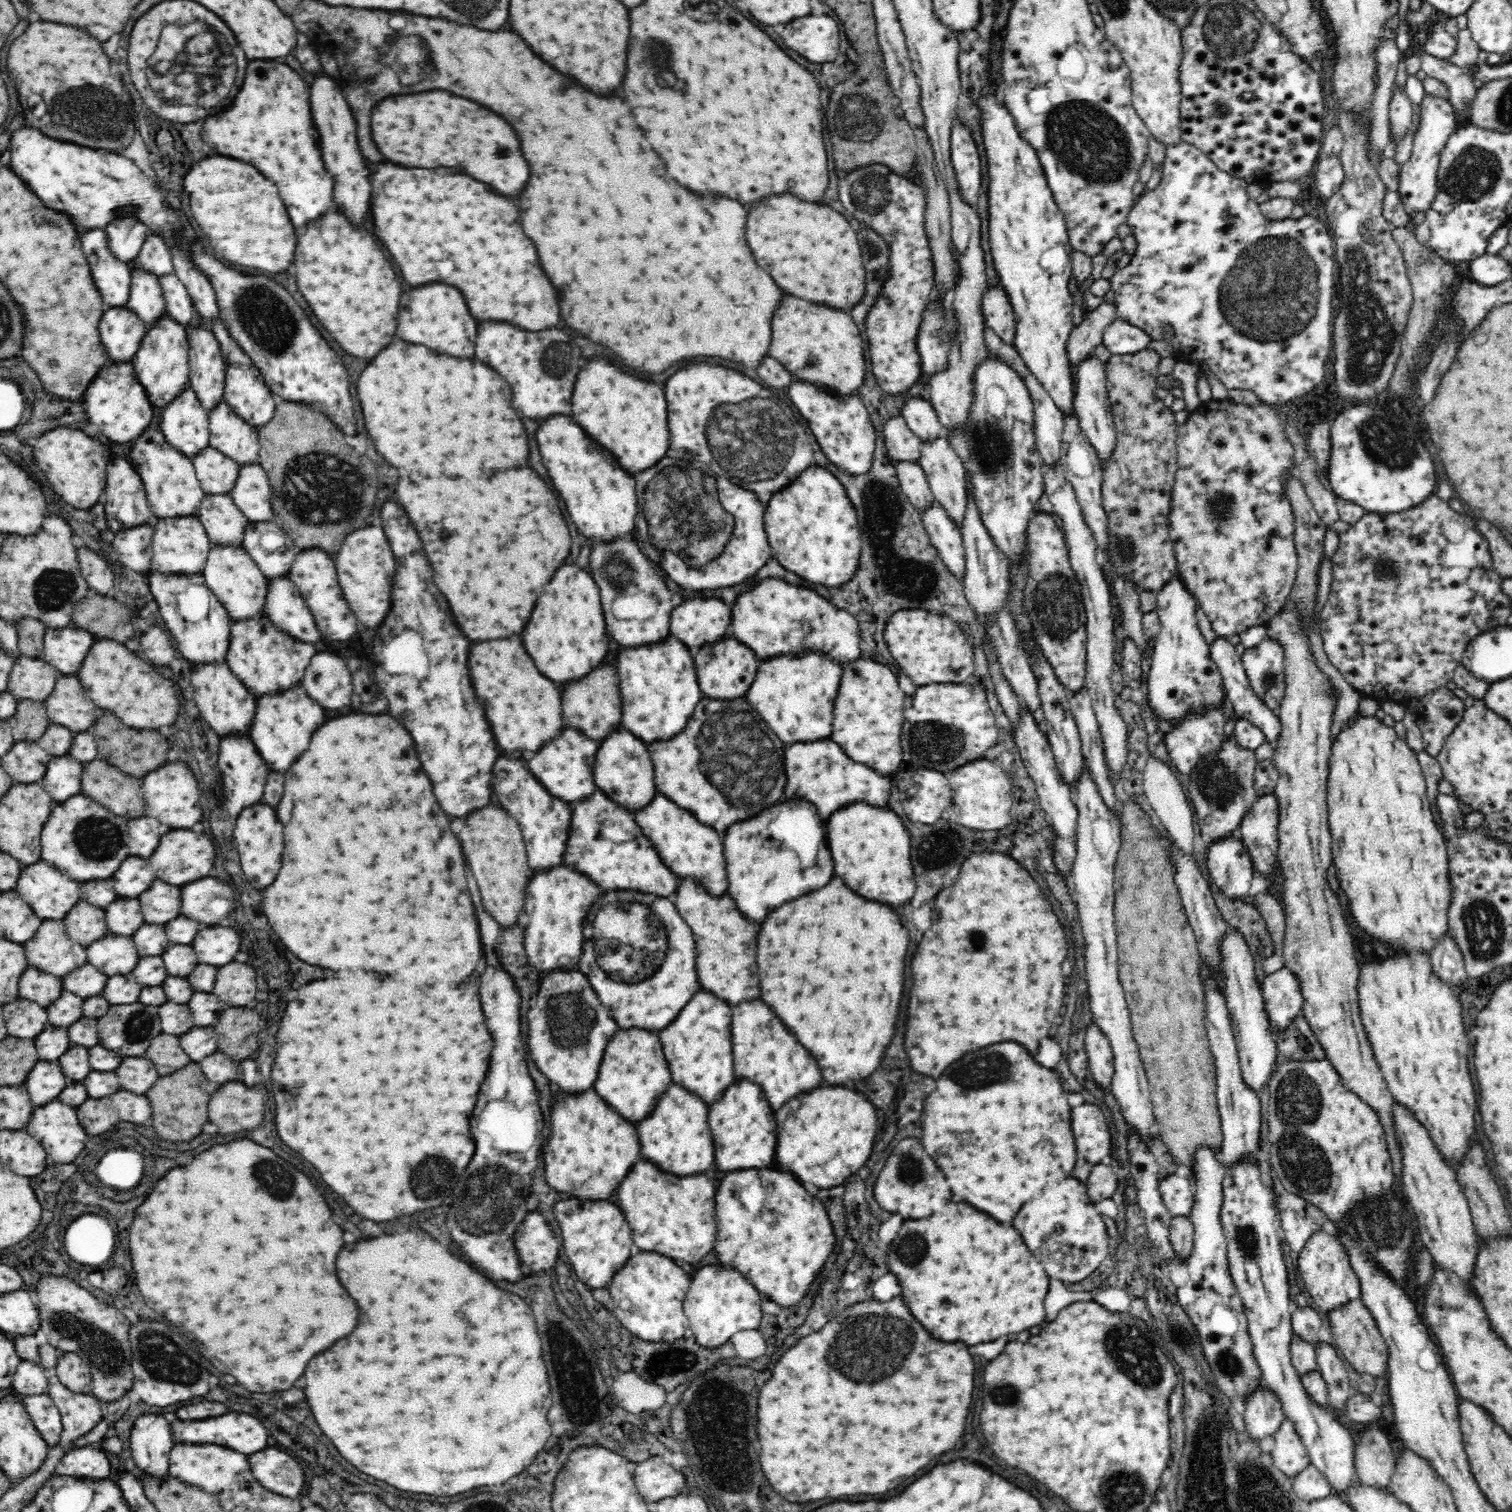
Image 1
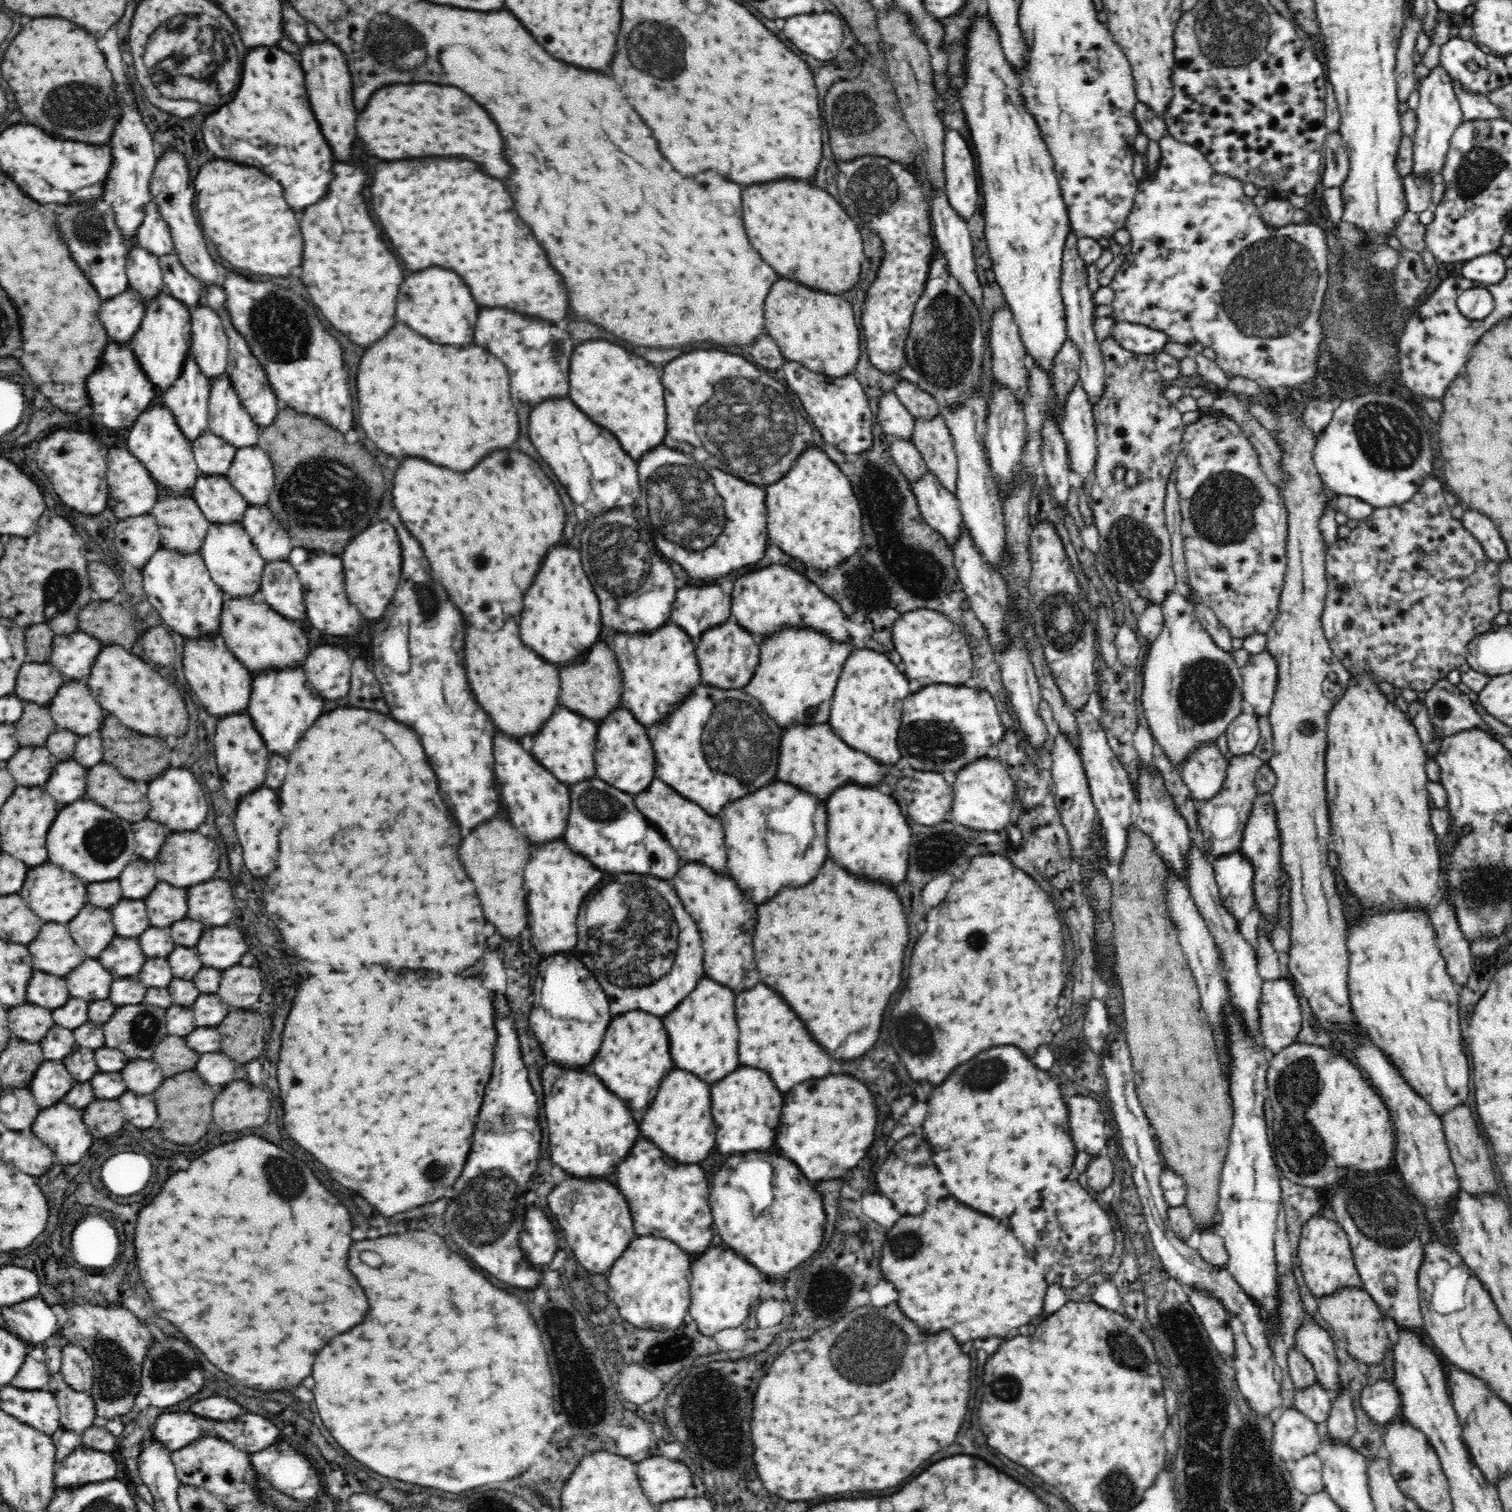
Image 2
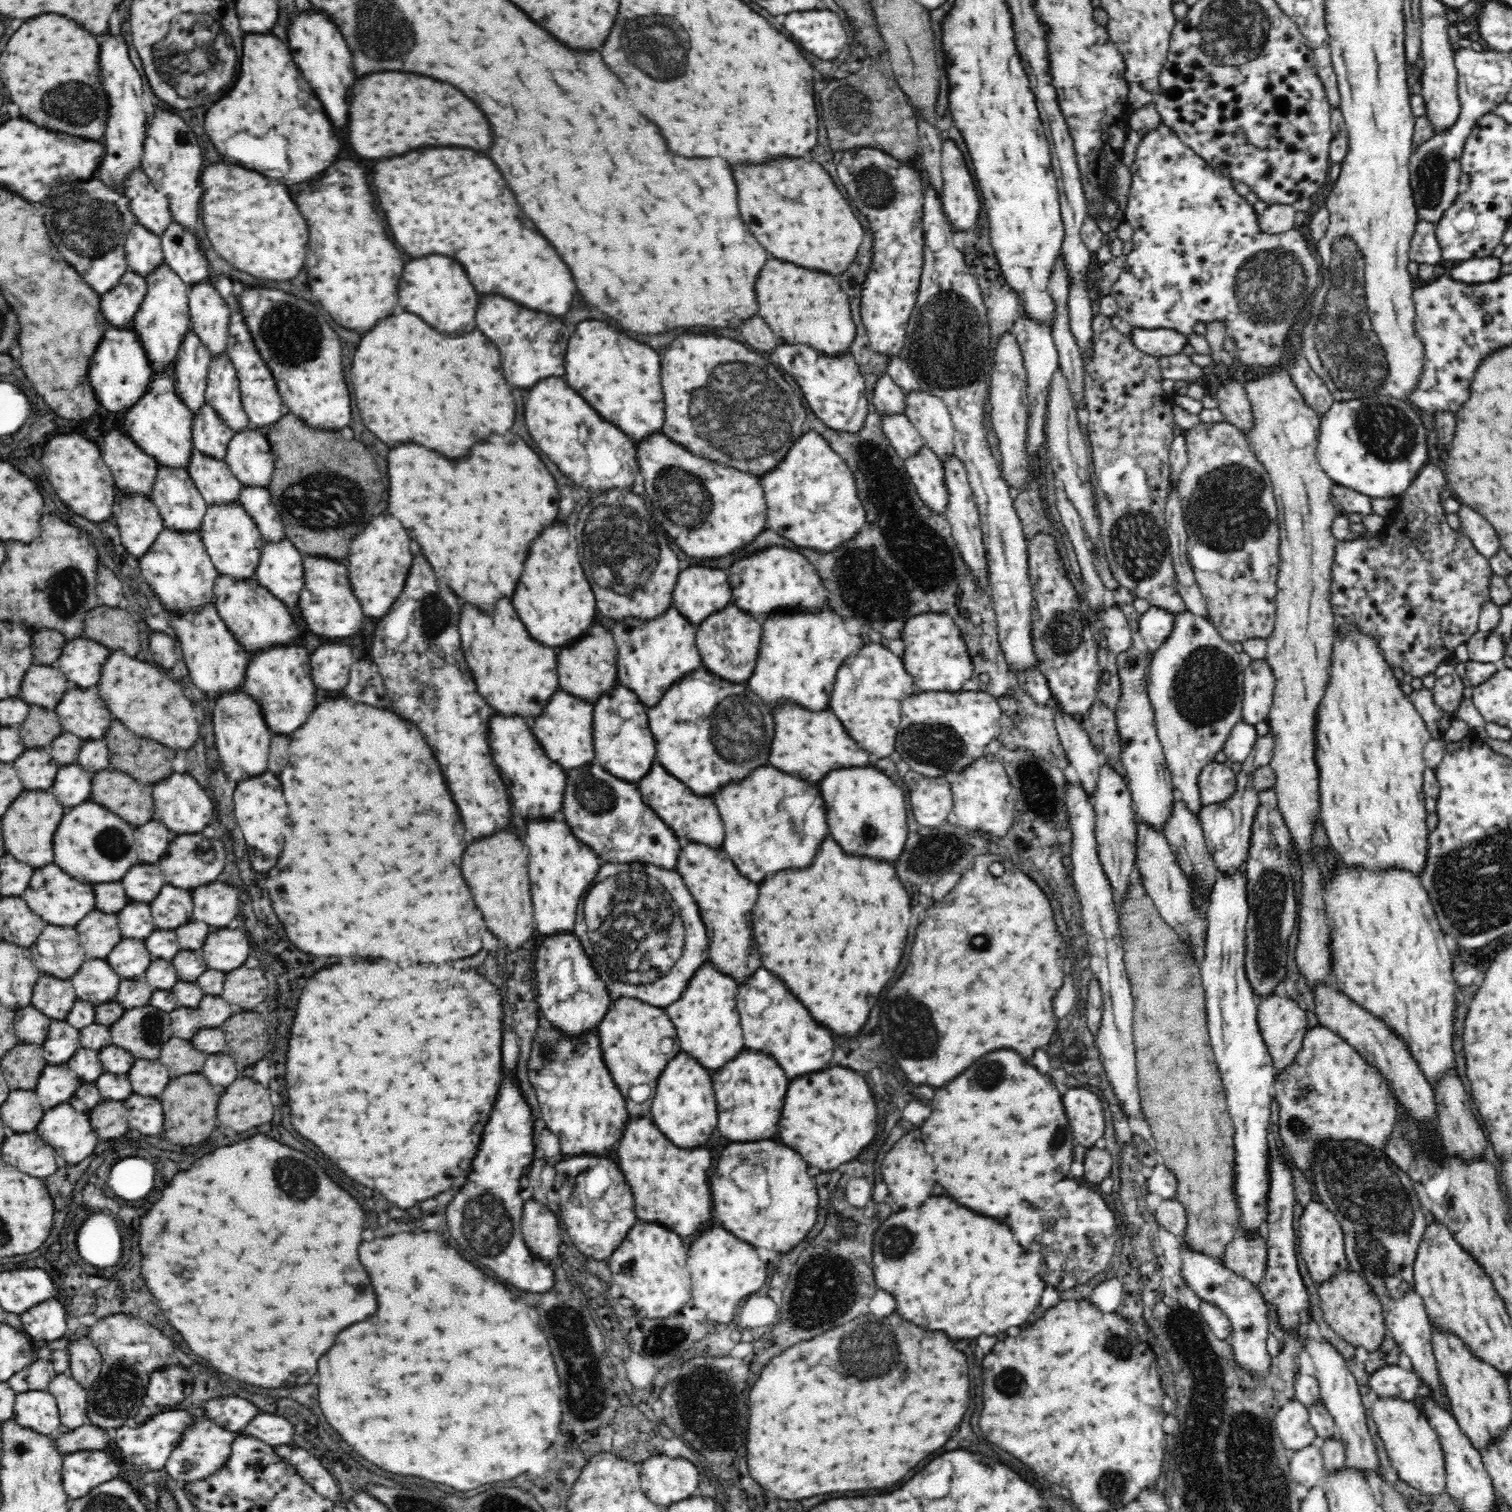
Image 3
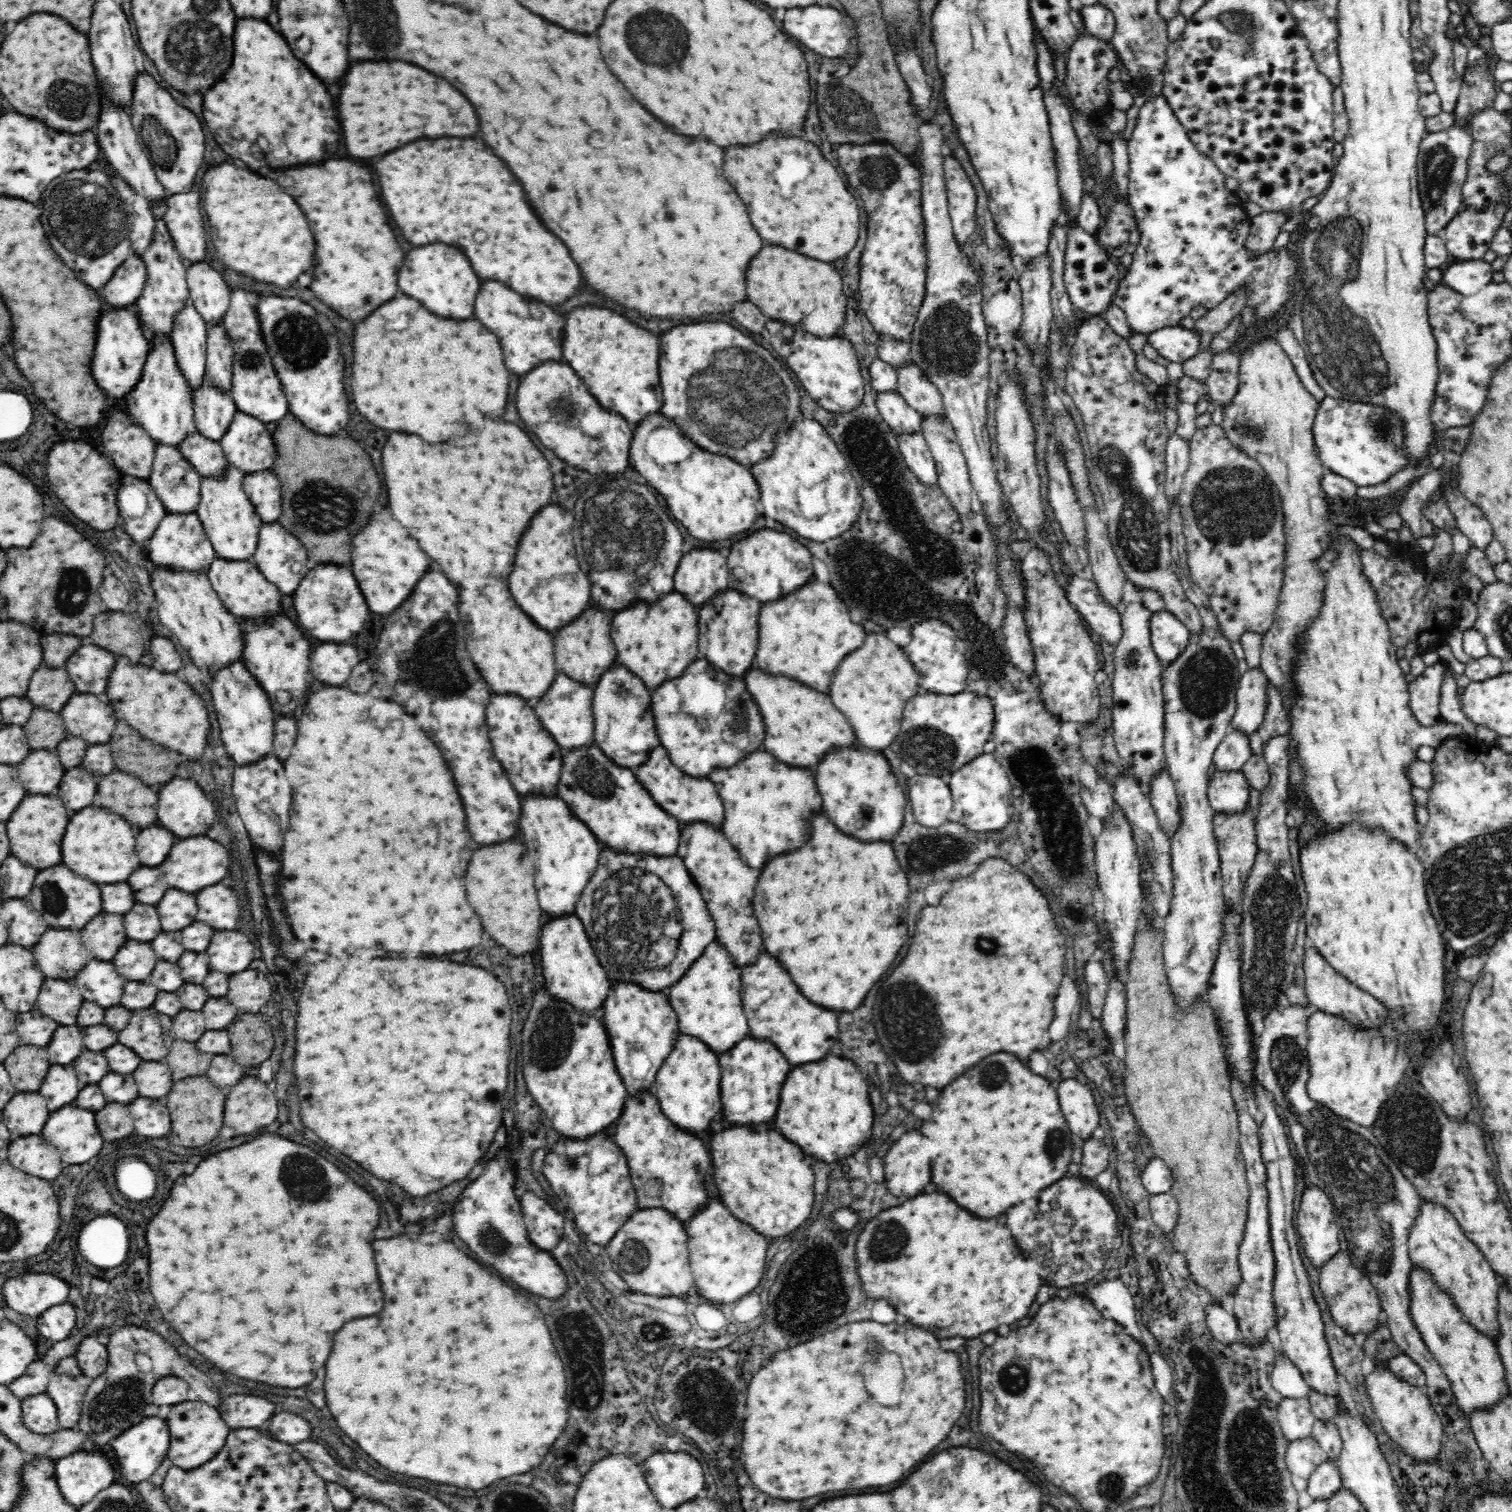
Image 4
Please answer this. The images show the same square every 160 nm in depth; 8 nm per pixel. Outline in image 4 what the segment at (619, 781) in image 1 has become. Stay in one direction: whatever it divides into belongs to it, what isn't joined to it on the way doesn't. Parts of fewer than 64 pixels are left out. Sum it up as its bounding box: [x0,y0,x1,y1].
[593,665,661,769]

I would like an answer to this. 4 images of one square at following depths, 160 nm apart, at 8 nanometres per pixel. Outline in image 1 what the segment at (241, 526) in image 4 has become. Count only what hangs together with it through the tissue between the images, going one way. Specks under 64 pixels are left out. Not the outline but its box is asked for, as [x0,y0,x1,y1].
[203,545,269,622]

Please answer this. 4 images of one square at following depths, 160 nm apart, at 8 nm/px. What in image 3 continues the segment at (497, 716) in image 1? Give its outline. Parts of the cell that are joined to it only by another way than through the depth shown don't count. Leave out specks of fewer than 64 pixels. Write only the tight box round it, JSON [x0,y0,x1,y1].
[460,598,559,718]

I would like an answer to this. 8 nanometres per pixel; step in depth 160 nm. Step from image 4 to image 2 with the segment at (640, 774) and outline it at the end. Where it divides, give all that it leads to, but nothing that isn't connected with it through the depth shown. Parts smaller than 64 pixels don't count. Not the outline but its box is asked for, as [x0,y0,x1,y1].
[634,778,728,875]

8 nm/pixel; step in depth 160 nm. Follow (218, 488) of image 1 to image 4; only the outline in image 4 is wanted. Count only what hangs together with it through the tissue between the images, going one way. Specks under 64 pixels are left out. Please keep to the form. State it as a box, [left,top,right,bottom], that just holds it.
[193,380,238,443]

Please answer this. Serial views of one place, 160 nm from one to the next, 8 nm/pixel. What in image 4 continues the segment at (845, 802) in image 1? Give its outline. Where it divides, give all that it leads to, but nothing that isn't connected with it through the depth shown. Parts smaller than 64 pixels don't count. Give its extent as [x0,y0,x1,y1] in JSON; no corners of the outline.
[744,669,856,768]

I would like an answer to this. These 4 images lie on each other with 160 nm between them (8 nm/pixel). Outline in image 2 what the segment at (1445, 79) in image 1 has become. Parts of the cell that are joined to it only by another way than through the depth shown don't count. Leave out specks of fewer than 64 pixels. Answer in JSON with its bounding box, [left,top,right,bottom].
[1452,78,1501,121]

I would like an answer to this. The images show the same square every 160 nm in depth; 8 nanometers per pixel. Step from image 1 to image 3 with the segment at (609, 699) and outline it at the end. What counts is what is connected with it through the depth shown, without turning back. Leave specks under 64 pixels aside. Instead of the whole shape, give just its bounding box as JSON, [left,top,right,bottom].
[558,624,618,704]

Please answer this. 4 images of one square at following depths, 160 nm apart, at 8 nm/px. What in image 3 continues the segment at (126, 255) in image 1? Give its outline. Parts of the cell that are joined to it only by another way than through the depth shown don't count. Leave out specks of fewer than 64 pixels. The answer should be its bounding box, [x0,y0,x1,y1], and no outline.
[98,34,147,194]

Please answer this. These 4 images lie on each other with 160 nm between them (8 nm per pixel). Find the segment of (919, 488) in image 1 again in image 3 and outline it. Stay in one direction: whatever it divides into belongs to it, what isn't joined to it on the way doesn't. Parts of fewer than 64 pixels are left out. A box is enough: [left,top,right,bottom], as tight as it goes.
[882,414,925,460]

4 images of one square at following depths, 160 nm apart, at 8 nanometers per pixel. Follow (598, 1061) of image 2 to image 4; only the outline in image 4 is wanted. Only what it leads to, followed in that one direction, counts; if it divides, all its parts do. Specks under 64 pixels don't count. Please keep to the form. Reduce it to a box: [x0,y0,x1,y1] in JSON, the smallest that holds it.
[602,981,679,1094]

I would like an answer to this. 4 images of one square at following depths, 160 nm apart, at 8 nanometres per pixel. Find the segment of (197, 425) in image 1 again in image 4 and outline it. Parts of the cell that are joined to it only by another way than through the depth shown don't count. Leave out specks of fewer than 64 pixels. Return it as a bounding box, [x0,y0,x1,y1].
[171,304,208,392]

